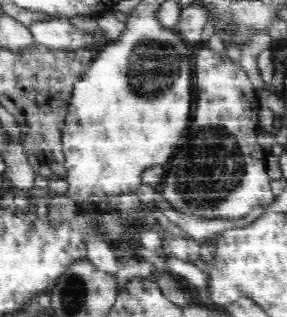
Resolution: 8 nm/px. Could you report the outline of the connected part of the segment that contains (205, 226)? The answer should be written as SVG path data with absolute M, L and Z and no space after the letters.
M164 202L166 211L163 213L169 221L173 222L183 231L192 233L192 236L202 245L207 239L214 238L214 235L219 236L225 229L243 228L249 223L253 223L264 212L264 206L255 207L249 215L239 217L239 219L203 219L198 215L187 215L181 213L174 207L171 207Z

